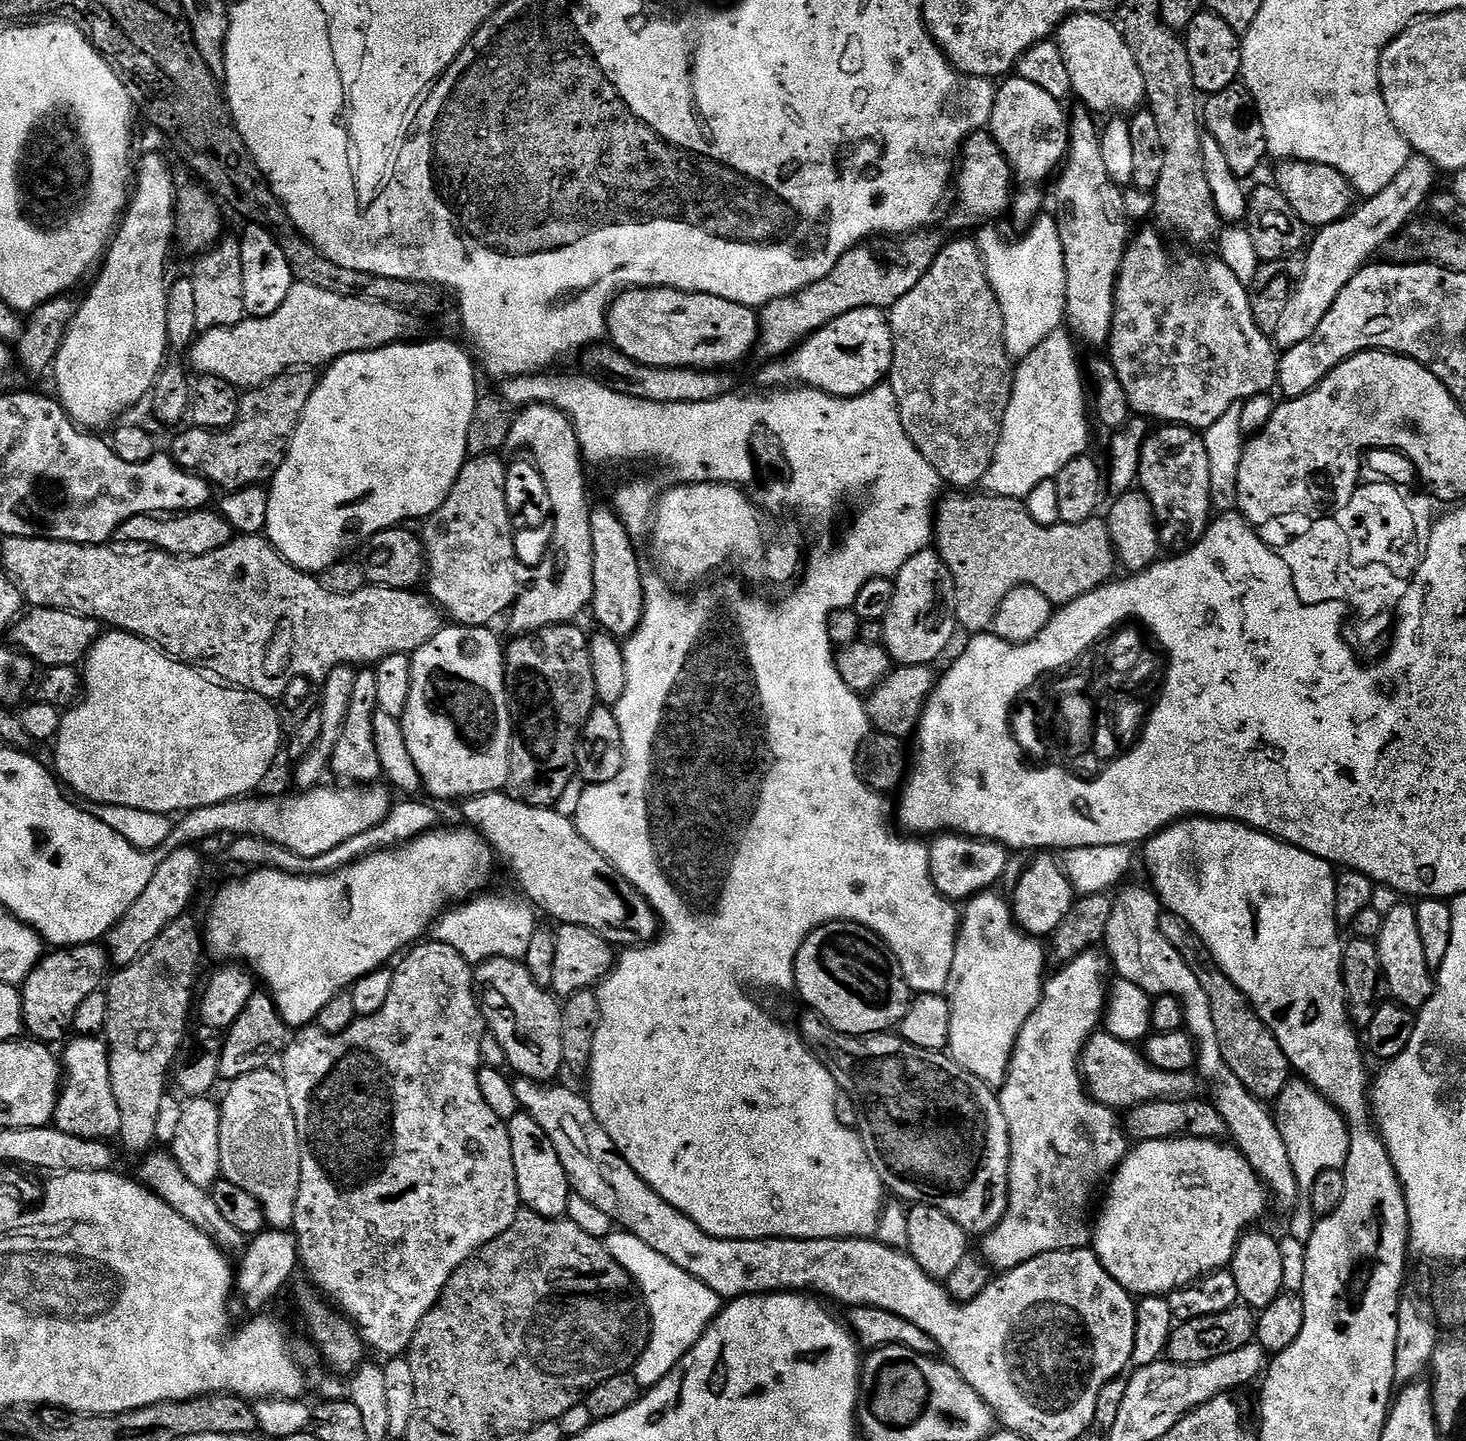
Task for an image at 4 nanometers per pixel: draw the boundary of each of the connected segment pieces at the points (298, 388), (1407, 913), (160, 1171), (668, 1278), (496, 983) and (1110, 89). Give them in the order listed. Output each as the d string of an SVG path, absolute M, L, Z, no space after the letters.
M289 370L262 386L247 389L239 397L237 418L232 425L219 431L188 426L172 440L172 459L179 468L201 476L224 492L255 488L271 481L286 458L288 443L317 379L317 373L312 370Z
M1402 902L1383 918L1382 930L1374 943L1380 955L1380 968L1384 971L1383 983L1386 985L1387 995L1389 992L1392 995L1389 997L1403 1008L1419 1010L1432 997L1434 972L1429 968L1426 953L1422 950L1416 909L1411 903Z
M149 1151L143 1157L142 1163L144 1165L140 1168L141 1177L139 1176L139 1179L145 1188L151 1188L157 1196L160 1196L166 1202L166 1206L170 1206L170 1210L178 1210L178 1214L182 1214L182 1218L186 1218L186 1222L190 1222L192 1226L198 1226L198 1230L202 1230L202 1234L209 1236L218 1247L229 1254L239 1253L245 1247L246 1237L238 1230L234 1230L234 1226L230 1226L230 1222L226 1222L226 1218L222 1218L211 1191L202 1186L194 1186L194 1182L190 1182L190 1178L186 1178L186 1174L182 1174L182 1166L178 1166L171 1151Z
M623 1230L609 1233L606 1243L608 1252L621 1266L631 1274L632 1280L644 1301L648 1305L648 1319L652 1321L652 1333L646 1350L638 1358L634 1373L641 1390L653 1388L682 1358L696 1345L698 1338L710 1326L710 1322L720 1312L722 1297L714 1294L706 1282L698 1282L682 1266L674 1266L670 1258L662 1258L658 1250L650 1250L642 1238Z
M494 957L475 965L472 974L472 985L478 989L480 1008L484 1011L484 1023L487 1031L506 1050L507 1067L513 1068L516 1076L525 1076L531 1080L552 1082L564 1068L562 1058L562 1004L549 989L538 986L534 978L530 978L530 970L520 960Z
M1079 12L1068 16L1060 23L1054 33L1054 43L1060 47L1062 58L1066 58L1066 70L1070 70L1070 82L1075 99L1089 113L1112 112L1108 114L1131 114L1145 103L1144 79L1142 70L1138 70L1138 62L1134 62L1134 54L1130 54L1130 46L1126 46L1126 38L1119 27L1111 24L1109 17L1094 12Z

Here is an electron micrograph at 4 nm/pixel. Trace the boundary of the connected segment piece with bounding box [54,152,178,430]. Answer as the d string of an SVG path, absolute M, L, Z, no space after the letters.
M152 152L142 157L140 165L137 168L135 165L134 191L102 257L98 268L100 277L93 282L88 297L79 301L76 314L62 338L54 365L55 395L60 405L68 411L68 417L81 429L100 430L96 428L107 429L115 425L127 408L134 407L143 396L145 399L151 393L160 369L166 363L169 355L166 328L168 288L164 282L164 263L168 260L172 244L174 248L177 191L177 184L172 182L172 172L158 153Z

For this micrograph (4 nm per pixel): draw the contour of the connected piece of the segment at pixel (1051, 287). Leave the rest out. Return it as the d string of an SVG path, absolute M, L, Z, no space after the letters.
M1052 214L1041 215L1025 231L1029 232L1024 236L1024 244L1011 244L992 228L995 227L984 226L979 229L980 253L984 255L988 281L992 283L1004 315L1004 348L1013 361L1019 362L1065 323L1064 243L1062 238L1058 238L1058 226Z

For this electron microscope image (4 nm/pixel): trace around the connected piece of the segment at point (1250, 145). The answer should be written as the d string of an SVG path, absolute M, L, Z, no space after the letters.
M1243 83L1231 84L1226 90L1218 90L1207 97L1202 104L1202 124L1207 135L1218 141L1218 146L1226 153L1230 170L1241 178L1249 178L1260 168L1260 163L1268 156L1266 130L1260 121L1254 98Z

